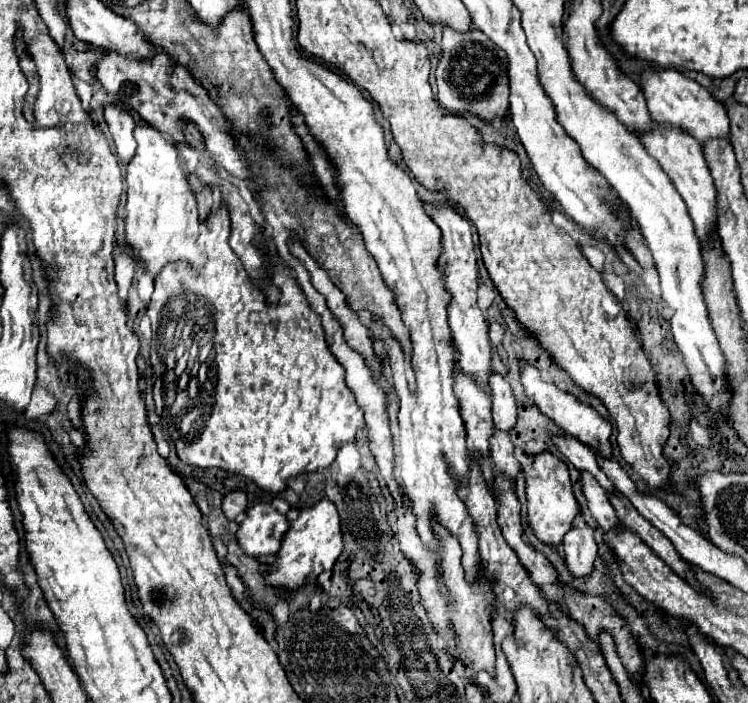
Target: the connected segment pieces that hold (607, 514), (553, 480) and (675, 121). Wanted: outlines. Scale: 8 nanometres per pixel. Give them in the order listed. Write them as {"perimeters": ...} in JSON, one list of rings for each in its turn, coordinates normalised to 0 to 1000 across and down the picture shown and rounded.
{"perimeters":[[[[777,671],[777,691],[779,691],[779,706],[785,711],[790,734],[801,743],[801,748],[806,754],[814,754],[814,751],[825,748],[828,740],[825,740],[822,725],[820,725],[814,708],[811,708],[809,697],[803,694],[803,688],[790,674]]],[[[723,643],[721,649],[713,651],[713,666],[702,680],[705,680],[705,745],[726,774],[747,777],[753,771],[753,762],[766,751],[763,743],[774,728],[774,717],[763,697],[758,660],[739,649],[737,643]]],[[[881,100],[881,102],[860,102],[857,105],[857,128],[865,139],[865,154],[870,168],[886,179],[902,179],[916,185],[921,193],[932,196],[932,202],[943,205],[953,196],[977,199],[975,185],[975,165],[969,151],[956,142],[948,128],[934,122],[929,114],[916,111],[905,100]]]]}

